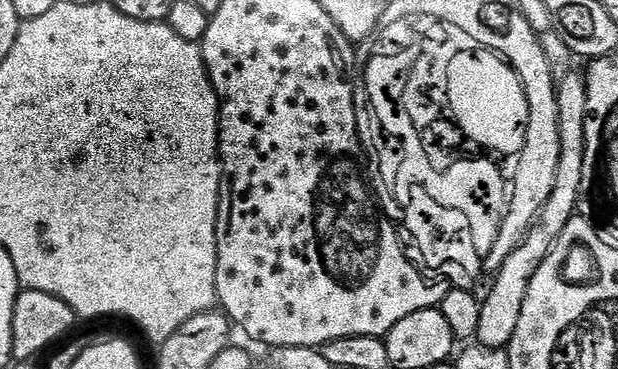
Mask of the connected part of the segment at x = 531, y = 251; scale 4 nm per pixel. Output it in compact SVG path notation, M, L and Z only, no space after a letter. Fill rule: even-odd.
M572 70L565 77L556 81L557 113L559 114L559 170L555 170L555 186L551 190L551 198L547 198L541 215L537 217L525 241L514 252L507 254L507 262L497 269L492 277L493 285L489 293L481 300L479 310L479 330L476 343L485 348L504 349L515 334L515 326L519 326L519 314L526 308L525 299L529 297L531 278L535 278L535 270L543 266L553 243L563 234L563 226L578 215L577 199L579 186L583 186L583 158L585 157L585 127L587 126L587 86L584 75Z

